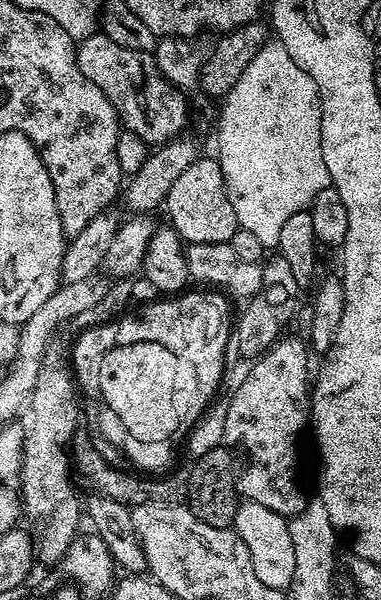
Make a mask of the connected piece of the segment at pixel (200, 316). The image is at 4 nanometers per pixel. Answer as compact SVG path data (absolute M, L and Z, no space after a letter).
M185 290L168 298L157 298L161 300L143 305L137 316L122 315L115 324L116 346L131 346L135 342L155 342L159 346L167 346L167 350L171 350L171 354L175 354L178 361L182 360L183 354L187 354L189 358L197 358L199 362L203 362L203 368L207 370L211 364L211 378L204 383L212 384L216 389L222 383L225 347L228 344L230 347L231 344L231 316L229 320L227 302L229 300L217 290L189 291Z

